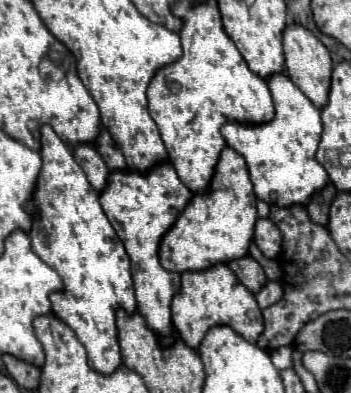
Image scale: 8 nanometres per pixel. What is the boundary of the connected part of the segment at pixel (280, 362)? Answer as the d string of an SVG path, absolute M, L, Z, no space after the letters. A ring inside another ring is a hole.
M282 346L282 348L272 350L272 352L270 352L272 364L274 364L278 370L292 368L292 352L294 352L294 348L292 348L292 346Z

